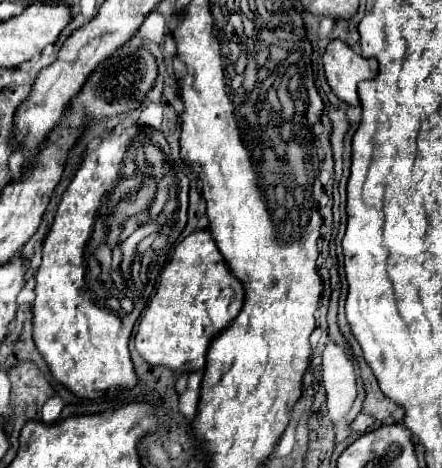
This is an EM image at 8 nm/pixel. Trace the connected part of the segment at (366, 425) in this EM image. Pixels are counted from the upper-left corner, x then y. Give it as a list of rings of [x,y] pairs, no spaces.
[[[360,413],[360,415],[354,419],[354,423],[352,423],[352,431],[354,431],[354,433],[366,433],[366,431],[372,429],[374,423],[376,423],[374,417],[370,417],[370,415],[366,415],[366,413]]]

